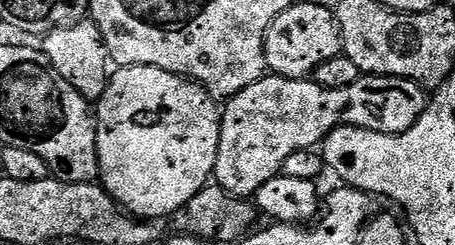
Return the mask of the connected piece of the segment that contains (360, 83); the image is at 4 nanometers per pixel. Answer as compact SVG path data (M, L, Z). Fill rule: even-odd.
M263 75L262 79L252 82L240 94L231 96L221 109L222 126L220 128L220 150L216 152L216 166L212 177L213 183L231 196L252 198L268 178L281 173L284 162L296 150L317 149L332 130L337 128L363 128L384 134L406 132L424 114L428 103L427 89L399 76L359 75L352 86L325 88L312 78L293 80L287 76Z

